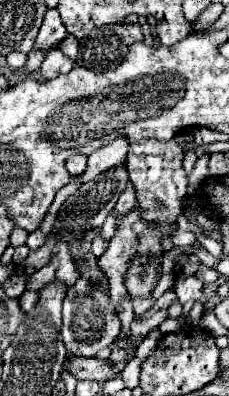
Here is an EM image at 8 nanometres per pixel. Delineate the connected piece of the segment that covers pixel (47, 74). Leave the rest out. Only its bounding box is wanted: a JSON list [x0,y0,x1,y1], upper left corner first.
[40,50,76,80]

